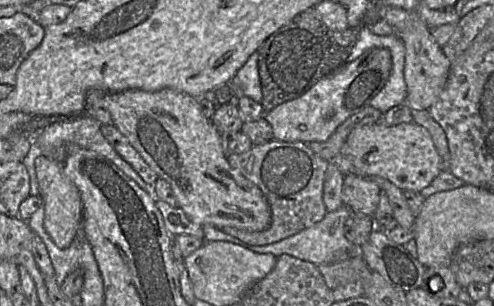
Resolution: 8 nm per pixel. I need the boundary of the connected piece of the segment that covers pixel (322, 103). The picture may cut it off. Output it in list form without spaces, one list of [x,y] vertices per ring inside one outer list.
[[[372,48],[365,51],[357,59],[320,79],[298,98],[267,111],[264,119],[271,124],[273,140],[305,143],[327,140],[348,117],[370,106],[372,99],[389,79],[391,69],[392,57],[389,49]]]

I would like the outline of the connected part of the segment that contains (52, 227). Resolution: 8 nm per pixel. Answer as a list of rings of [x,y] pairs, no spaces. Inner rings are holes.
[[[40,156],[35,161],[40,196],[44,203],[44,227],[54,243],[61,249],[68,248],[82,224],[83,203],[80,192],[65,174],[63,165],[48,157]]]

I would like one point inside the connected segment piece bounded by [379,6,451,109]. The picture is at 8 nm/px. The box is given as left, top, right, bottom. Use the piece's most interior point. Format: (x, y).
(426, 69)

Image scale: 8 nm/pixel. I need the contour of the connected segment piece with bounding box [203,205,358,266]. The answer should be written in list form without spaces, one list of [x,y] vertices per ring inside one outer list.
[[[342,205],[338,210],[334,212],[327,212],[325,217],[315,225],[306,228],[293,236],[263,246],[246,244],[238,238],[233,237],[225,233],[223,230],[220,230],[213,226],[203,226],[204,240],[205,242],[229,242],[240,245],[256,253],[272,254],[276,257],[279,257],[281,255],[291,255],[300,260],[311,262],[317,266],[333,264],[349,256],[352,256],[355,248],[358,248],[350,243],[344,235],[345,223],[351,214],[352,211],[350,210],[350,208]]]

